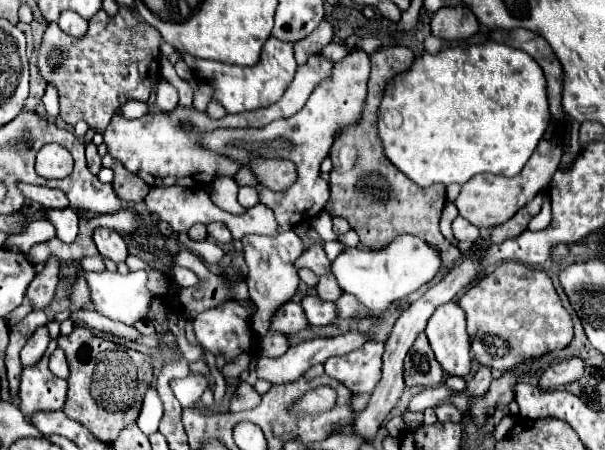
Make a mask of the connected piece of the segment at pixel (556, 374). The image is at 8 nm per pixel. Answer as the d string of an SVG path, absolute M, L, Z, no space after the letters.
M571 358L571 360L563 360L557 362L553 366L549 366L541 378L539 378L539 386L541 388L555 388L555 386L567 386L575 380L581 378L585 370L585 362L581 358Z

